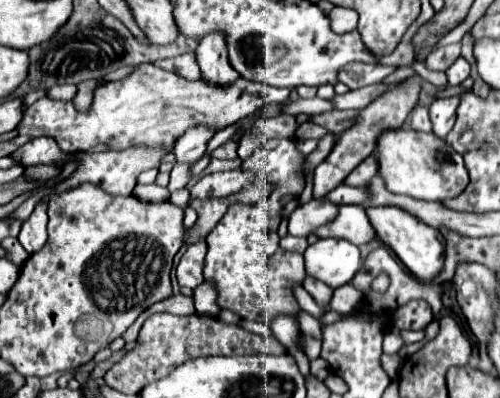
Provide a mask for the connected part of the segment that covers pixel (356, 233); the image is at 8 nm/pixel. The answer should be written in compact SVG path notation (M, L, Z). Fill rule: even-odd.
M339 205L337 217L325 227L317 227L313 231L317 237L337 237L337 239L349 239L351 243L363 245L369 243L375 237L375 229L371 227L365 207L361 205Z

